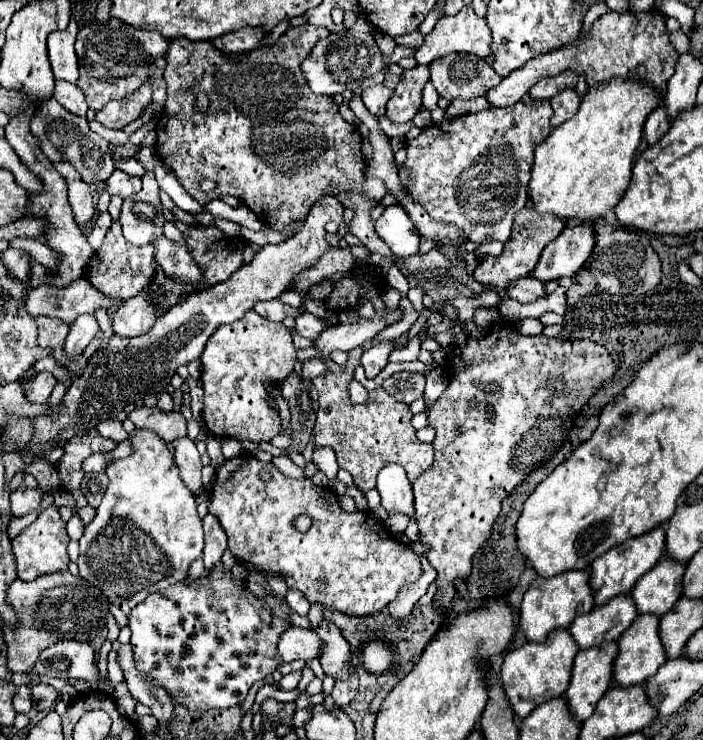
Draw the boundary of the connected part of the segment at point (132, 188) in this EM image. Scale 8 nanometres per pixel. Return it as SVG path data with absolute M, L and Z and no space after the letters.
M114 170L110 174L110 178L104 182L106 190L110 196L122 196L122 198L130 198L134 194L140 192L142 188L142 180L138 176L130 176L122 170Z

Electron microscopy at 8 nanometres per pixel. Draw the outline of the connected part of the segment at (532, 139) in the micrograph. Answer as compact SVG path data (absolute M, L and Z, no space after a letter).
M522 96L520 102L508 108L484 108L474 114L464 114L422 128L420 136L406 140L404 146L408 152L404 168L410 172L408 194L418 200L418 204L422 204L424 210L434 216L434 220L456 224L472 242L508 242L514 216L528 202L528 180L534 162L534 148L552 132L550 116L550 100L532 100L530 96Z

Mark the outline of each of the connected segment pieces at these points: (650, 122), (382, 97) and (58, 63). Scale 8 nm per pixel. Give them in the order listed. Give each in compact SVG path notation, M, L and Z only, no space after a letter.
M658 104L658 106L650 112L644 128L646 128L648 144L658 142L658 138L670 128L670 120L668 120L668 112L666 112L666 106L664 106L664 104Z
M382 84L378 86L370 86L362 92L362 102L364 106L370 110L370 114L376 114L376 116L384 116L386 114L386 102L390 100L394 92Z
M72 20L66 30L58 30L48 36L48 56L52 72L56 78L66 82L78 80L78 60L74 52L76 34L78 34L78 24Z

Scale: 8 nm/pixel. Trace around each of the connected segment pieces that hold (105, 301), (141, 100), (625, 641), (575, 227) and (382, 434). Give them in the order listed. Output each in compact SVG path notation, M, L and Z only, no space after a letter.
M80 278L64 288L56 288L50 284L28 288L22 308L34 318L42 314L72 324L80 314L94 314L96 308L110 308L112 304L116 304L116 300L102 296L102 292Z
M150 64L150 74L148 74L146 82L136 92L128 94L126 98L110 100L102 110L96 112L96 120L106 128L120 130L126 124L140 118L144 114L144 110L148 108L148 104L152 102L152 74L154 74L154 70L156 70L156 66Z
M636 616L634 624L620 636L618 640L618 654L614 660L614 684L620 688L638 686L648 676L654 676L658 668L666 662L666 656L662 652L662 642L658 640L658 618L656 616Z
M570 224L556 240L552 240L534 268L532 276L540 282L558 280L576 274L588 260L594 248L594 228L592 224Z
M362 350L348 352L348 364L338 366L332 360L322 360L328 364L328 372L314 378L314 386L320 392L320 408L316 414L316 446L330 446L336 452L340 468L348 470L354 476L354 484L366 492L376 486L376 474L386 464L400 464L404 466L408 480L414 482L424 470L432 466L434 448L432 444L420 444L416 438L416 430L410 424L412 412L406 404L394 400L384 388L370 392L370 402L366 404L352 404L348 398L348 382L352 380L354 368L360 364Z

